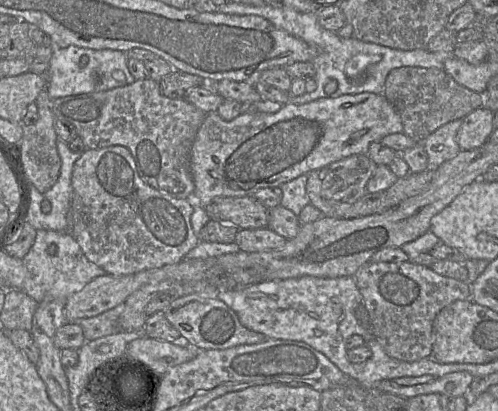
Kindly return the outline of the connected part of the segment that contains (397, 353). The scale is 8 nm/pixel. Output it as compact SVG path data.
M411 261L372 262L353 276L370 318L372 338L392 358L414 362L432 356L433 322L438 313L456 301L471 300L471 283L441 276Z

